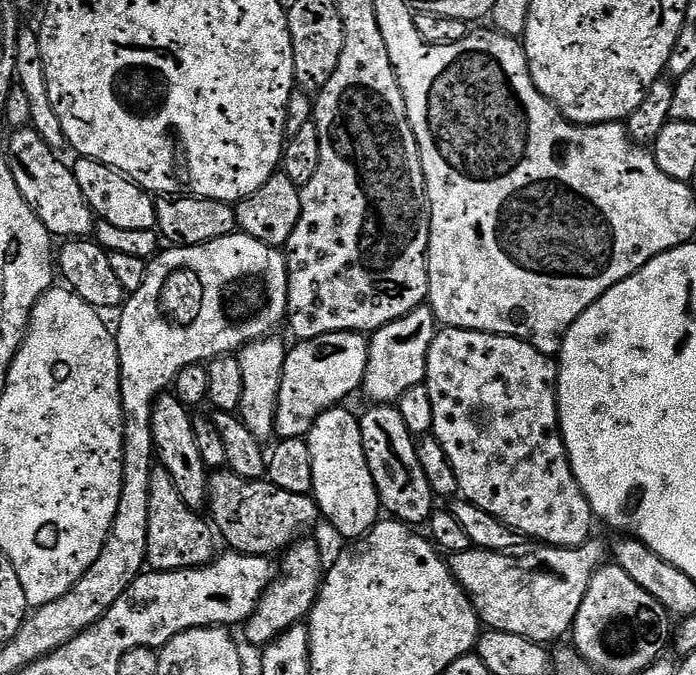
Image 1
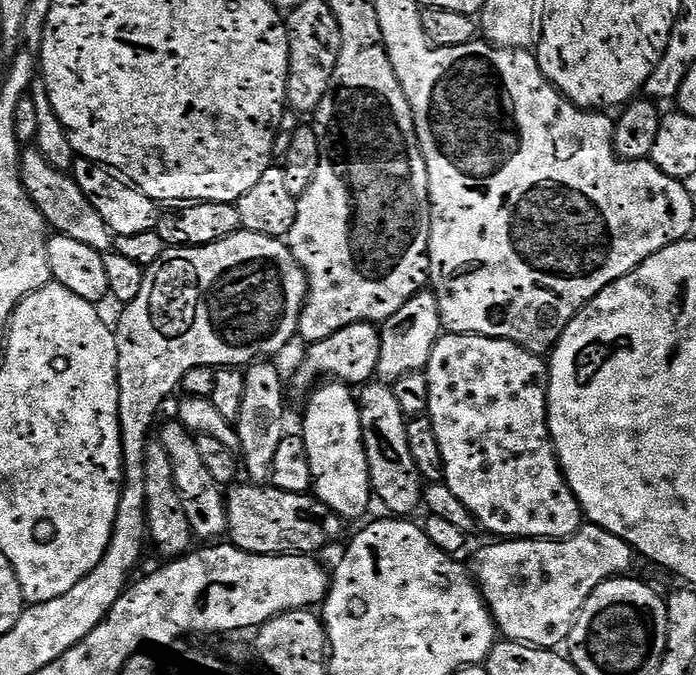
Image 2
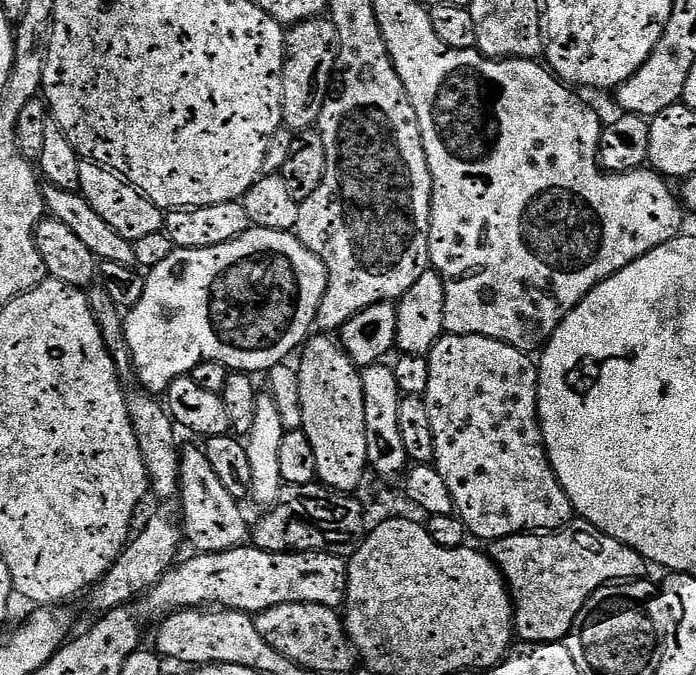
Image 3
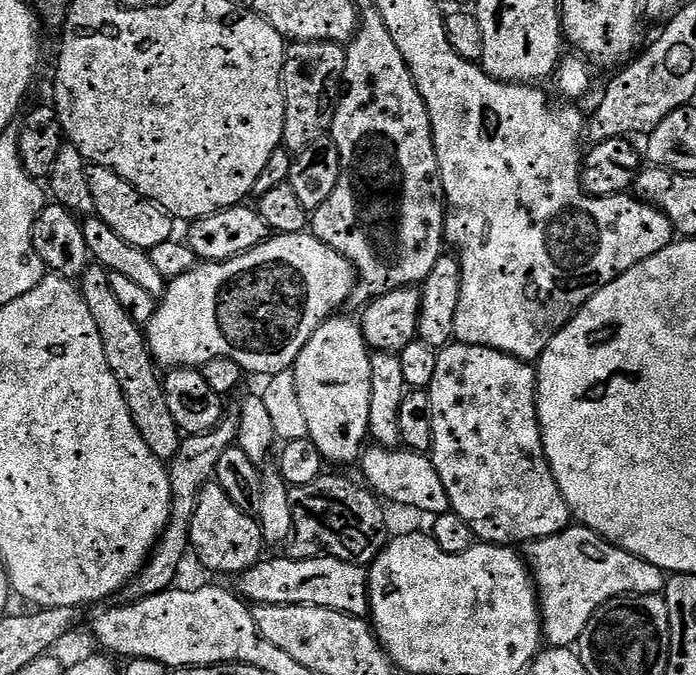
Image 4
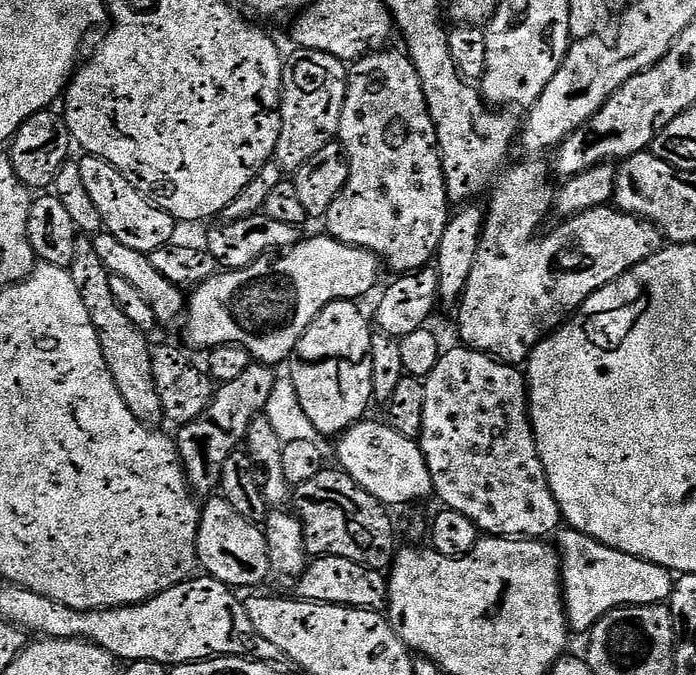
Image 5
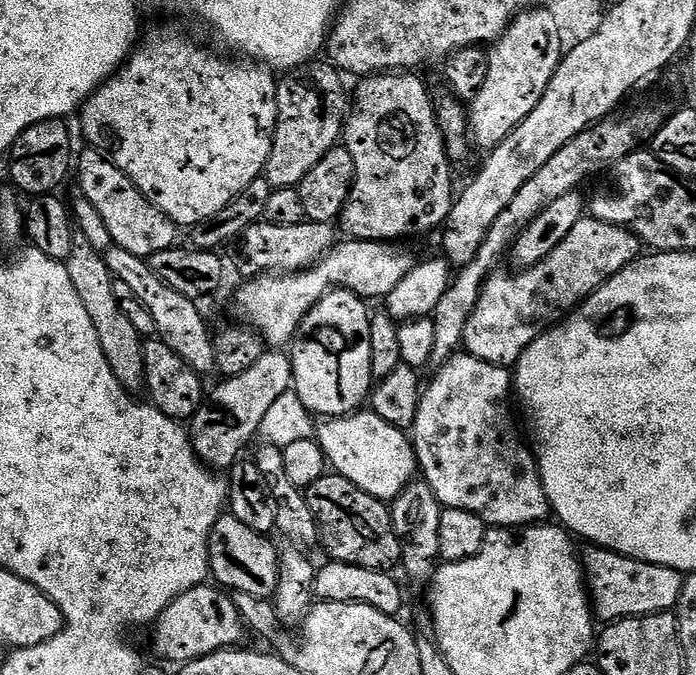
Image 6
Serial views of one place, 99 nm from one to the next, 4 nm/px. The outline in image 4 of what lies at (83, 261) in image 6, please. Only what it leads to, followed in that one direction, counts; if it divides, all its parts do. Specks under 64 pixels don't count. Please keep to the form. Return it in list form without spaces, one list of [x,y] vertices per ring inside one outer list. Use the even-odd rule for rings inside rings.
[[[89,266],[84,271],[84,275],[79,277],[78,287],[84,295],[86,306],[90,306],[90,314],[94,314],[94,322],[98,322],[98,334],[102,334],[102,346],[106,350],[106,362],[110,366],[114,378],[118,378],[118,386],[126,398],[126,406],[130,410],[130,418],[134,422],[138,434],[142,434],[142,442],[146,442],[146,446],[150,446],[150,450],[158,459],[170,462],[178,450],[182,433],[174,422],[174,414],[170,414],[170,406],[166,406],[166,394],[164,393],[162,376],[158,371],[156,361],[152,359],[152,354],[148,350],[148,341],[145,333],[142,331],[141,325],[136,324],[134,318],[130,318],[130,314],[126,314],[126,310],[122,310],[122,305],[118,303],[118,298],[114,298],[114,290],[110,290],[108,273],[109,271],[106,268]]]

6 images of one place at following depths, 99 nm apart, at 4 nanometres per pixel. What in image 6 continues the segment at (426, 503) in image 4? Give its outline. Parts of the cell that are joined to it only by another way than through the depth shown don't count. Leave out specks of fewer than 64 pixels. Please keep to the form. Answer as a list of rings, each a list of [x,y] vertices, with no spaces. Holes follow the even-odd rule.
[[[357,410],[346,416],[320,418],[314,424],[314,439],[329,462],[331,471],[346,478],[366,494],[391,502],[417,475],[416,450],[409,433],[382,422],[371,410]]]

